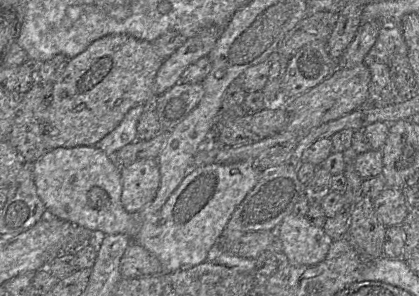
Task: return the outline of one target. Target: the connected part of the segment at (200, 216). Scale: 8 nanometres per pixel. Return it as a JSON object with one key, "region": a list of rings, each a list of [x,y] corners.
{"region":[[[95,146],[55,148],[47,151],[31,165],[37,194],[48,215],[90,230],[94,235],[125,234],[159,260],[163,273],[196,266],[211,259],[214,246],[236,207],[255,187],[260,172],[248,163],[210,164],[191,168],[159,212],[142,221],[138,213],[127,212],[121,203],[122,182],[120,167],[114,159]]]}

